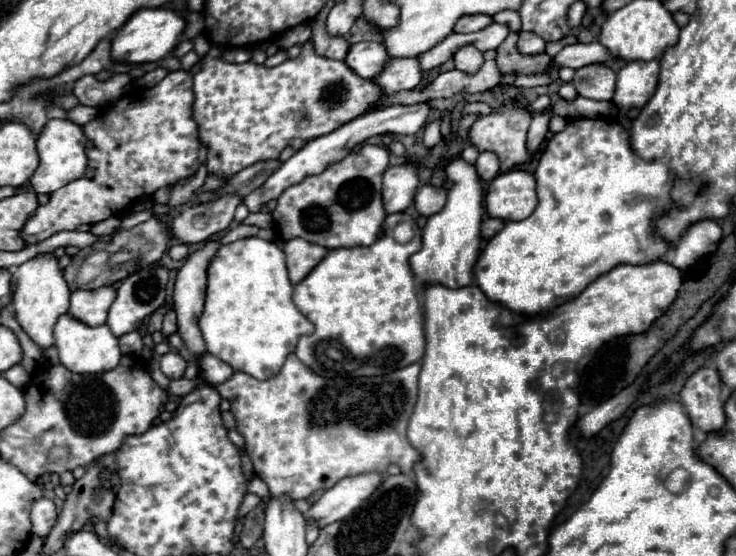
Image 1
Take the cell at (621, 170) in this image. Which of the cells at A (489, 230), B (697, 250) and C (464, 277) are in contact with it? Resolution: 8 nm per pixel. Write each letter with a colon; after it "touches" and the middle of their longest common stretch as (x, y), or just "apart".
A: touches (496, 233)
B: touches (671, 253)
C: touches (475, 263)

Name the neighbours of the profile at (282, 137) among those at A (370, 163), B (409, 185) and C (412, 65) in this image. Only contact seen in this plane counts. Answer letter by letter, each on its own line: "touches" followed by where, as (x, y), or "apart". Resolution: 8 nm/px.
A: apart
B: apart
C: touches (378, 84)

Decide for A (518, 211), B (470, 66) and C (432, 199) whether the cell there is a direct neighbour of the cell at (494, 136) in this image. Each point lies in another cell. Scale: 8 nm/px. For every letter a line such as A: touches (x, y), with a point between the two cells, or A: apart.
A: touches (507, 171)
B: apart
C: apart

